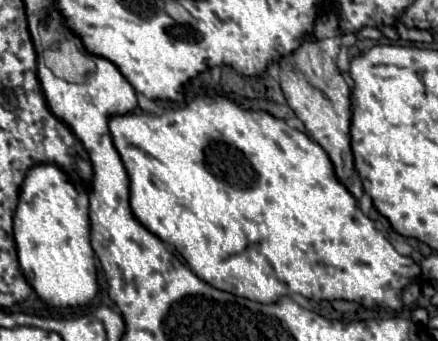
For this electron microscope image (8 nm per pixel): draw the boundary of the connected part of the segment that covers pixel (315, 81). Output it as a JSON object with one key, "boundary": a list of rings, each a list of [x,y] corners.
{"boundary":[[[332,10],[320,14],[316,20],[314,34],[316,34],[318,42],[304,42],[292,54],[292,68],[290,68],[290,56],[280,62],[280,84],[282,84],[288,106],[304,122],[308,134],[330,156],[330,160],[336,168],[338,180],[344,182],[346,188],[360,200],[362,184],[360,184],[360,176],[354,168],[354,156],[352,156],[352,148],[350,148],[350,120],[352,120],[350,90],[336,64],[338,52],[340,52],[338,14]]]}

